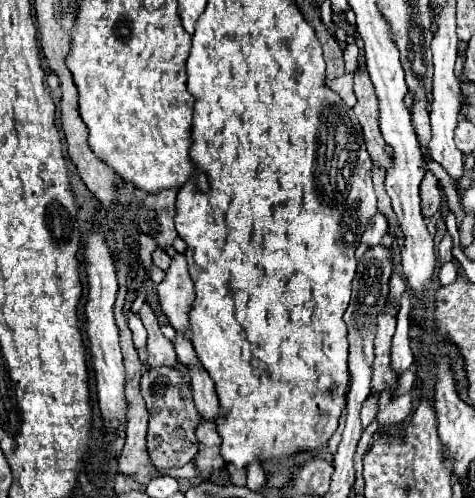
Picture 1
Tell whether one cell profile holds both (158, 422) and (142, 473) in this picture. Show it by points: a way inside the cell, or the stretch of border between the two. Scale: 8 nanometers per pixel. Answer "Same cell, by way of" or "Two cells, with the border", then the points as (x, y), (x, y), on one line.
Two cells, with the border (142, 374), (140, 387), (147, 410), (149, 411), (147, 448), (152, 463), (158, 471), (167, 471), (194, 461)

